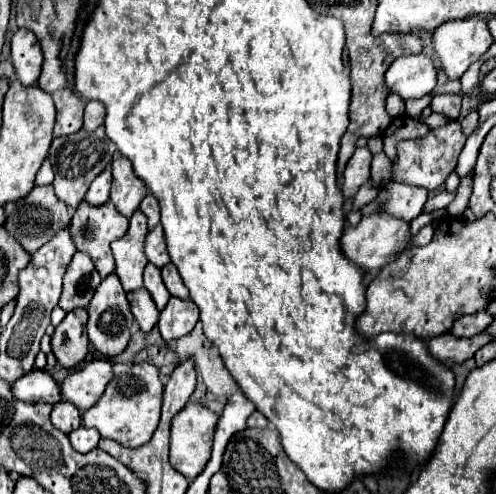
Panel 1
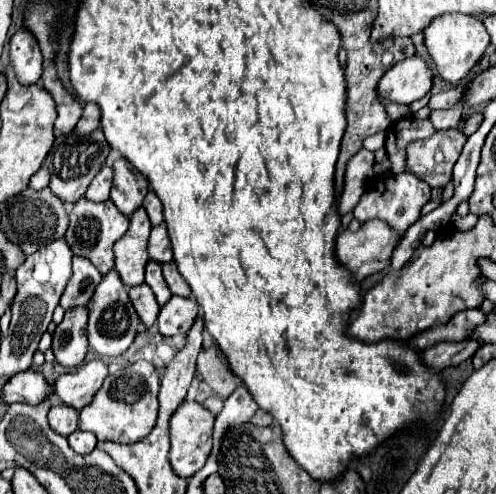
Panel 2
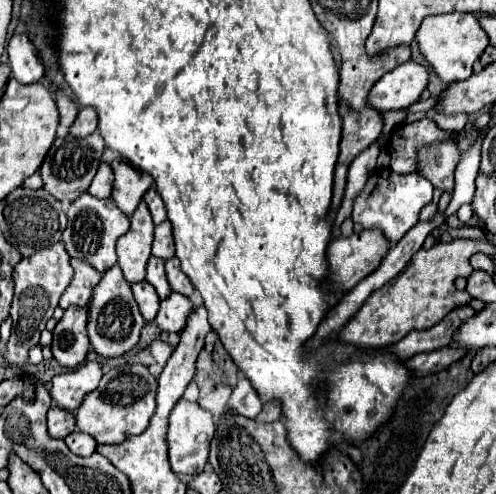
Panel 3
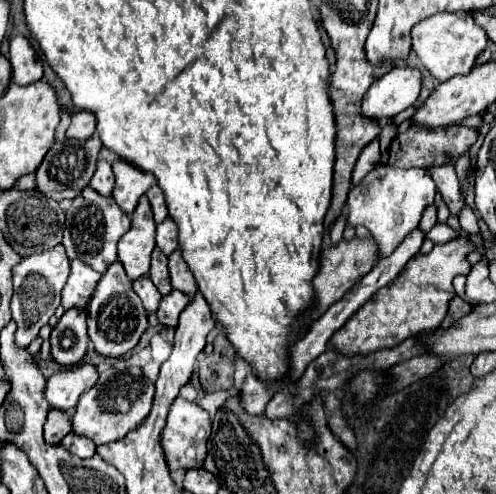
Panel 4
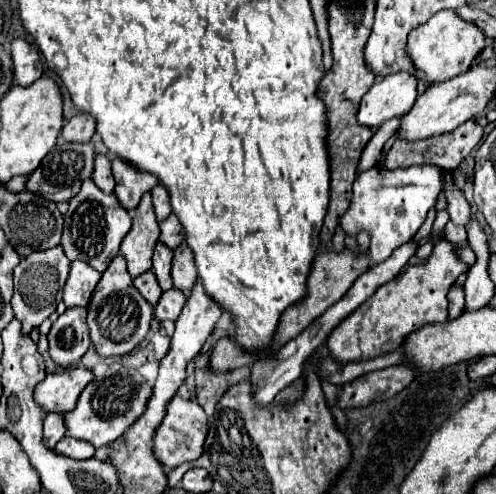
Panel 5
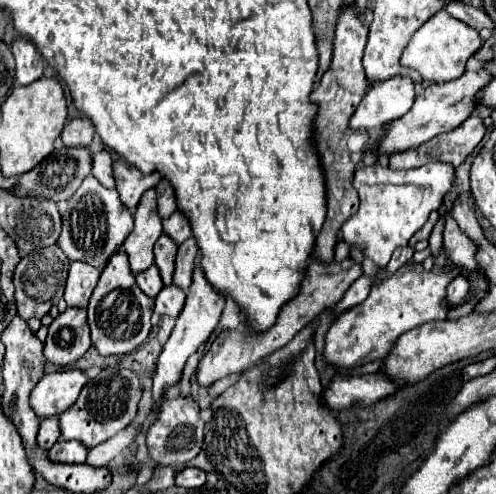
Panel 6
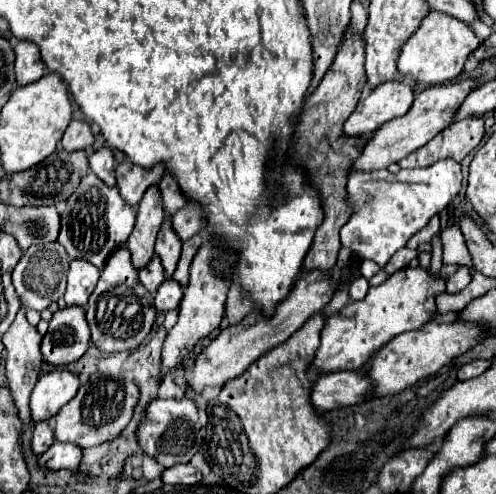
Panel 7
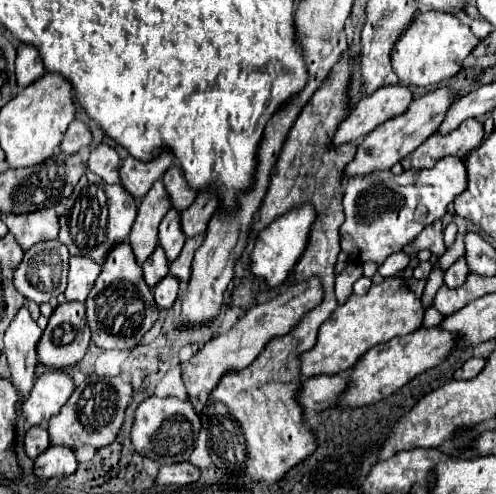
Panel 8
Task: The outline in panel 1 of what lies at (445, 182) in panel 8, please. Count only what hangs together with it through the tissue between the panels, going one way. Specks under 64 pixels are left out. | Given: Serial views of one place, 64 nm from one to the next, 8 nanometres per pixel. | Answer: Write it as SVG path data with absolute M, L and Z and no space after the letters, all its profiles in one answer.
M390 182L390 198L386 204L378 204L376 200L370 202L368 206L362 208L362 214L368 216L372 212L388 212L396 218L404 218L406 222L414 220L424 204L426 204L426 198L428 198L428 190L424 188L418 188L418 186L406 186L406 184L396 184L396 182Z

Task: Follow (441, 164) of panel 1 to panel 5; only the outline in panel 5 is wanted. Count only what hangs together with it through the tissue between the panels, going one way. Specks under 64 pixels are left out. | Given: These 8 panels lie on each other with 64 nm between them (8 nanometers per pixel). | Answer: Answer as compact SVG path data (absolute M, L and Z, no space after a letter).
M444 170L444 194L446 194L446 200L448 200L448 212L450 212L450 220L454 224L462 224L466 226L468 220L470 220L470 206L464 198L464 192L454 184L454 178L452 178L452 172L450 170Z

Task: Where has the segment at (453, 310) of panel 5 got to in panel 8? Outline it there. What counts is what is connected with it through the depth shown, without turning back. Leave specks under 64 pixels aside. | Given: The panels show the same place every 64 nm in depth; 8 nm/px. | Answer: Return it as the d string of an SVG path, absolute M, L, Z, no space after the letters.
M460 258L458 262L454 262L446 272L444 272L444 284L448 288L456 288L458 284L464 284L466 276L468 276L468 266L466 266L466 260Z

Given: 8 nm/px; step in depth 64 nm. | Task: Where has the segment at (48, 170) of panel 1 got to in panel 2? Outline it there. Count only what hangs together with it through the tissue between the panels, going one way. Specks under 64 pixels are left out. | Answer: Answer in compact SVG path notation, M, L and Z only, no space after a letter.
M40 168L34 176L32 176L32 182L30 182L30 186L34 188L34 190L40 190L40 188L46 188L48 186L48 182L50 182L50 172L48 172L48 168Z

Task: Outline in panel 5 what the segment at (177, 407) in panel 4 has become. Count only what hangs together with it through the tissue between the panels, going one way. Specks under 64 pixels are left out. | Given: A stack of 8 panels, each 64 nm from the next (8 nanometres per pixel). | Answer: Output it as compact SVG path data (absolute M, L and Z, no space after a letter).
M174 396L172 402L168 404L168 412L164 422L154 434L154 448L156 448L156 458L168 468L176 468L184 462L194 462L202 456L204 452L204 440L208 434L208 420L202 410L202 406L196 400L184 400L180 396Z

